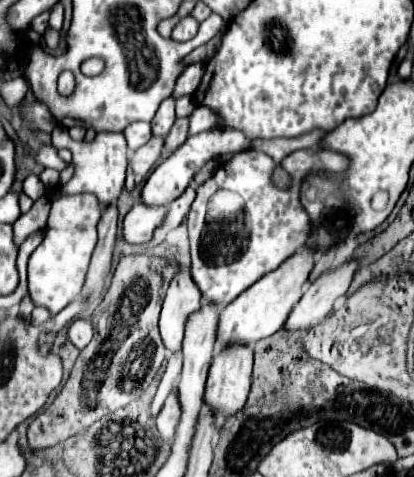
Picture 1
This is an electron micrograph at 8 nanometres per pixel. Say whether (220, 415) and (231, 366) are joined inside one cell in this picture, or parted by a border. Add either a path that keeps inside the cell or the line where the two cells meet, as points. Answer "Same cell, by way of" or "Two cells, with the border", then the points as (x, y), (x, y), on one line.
Same cell, by way of (225, 391)

